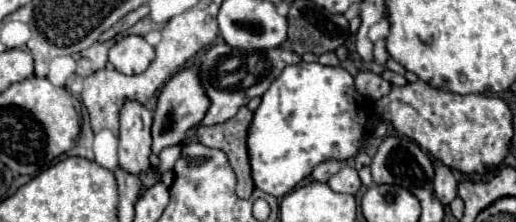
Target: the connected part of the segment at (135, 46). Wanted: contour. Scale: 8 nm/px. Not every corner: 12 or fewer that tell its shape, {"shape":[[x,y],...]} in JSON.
{"shape":[[127,35],[109,51],[125,75],[145,71],[155,49],[141,35]]}

